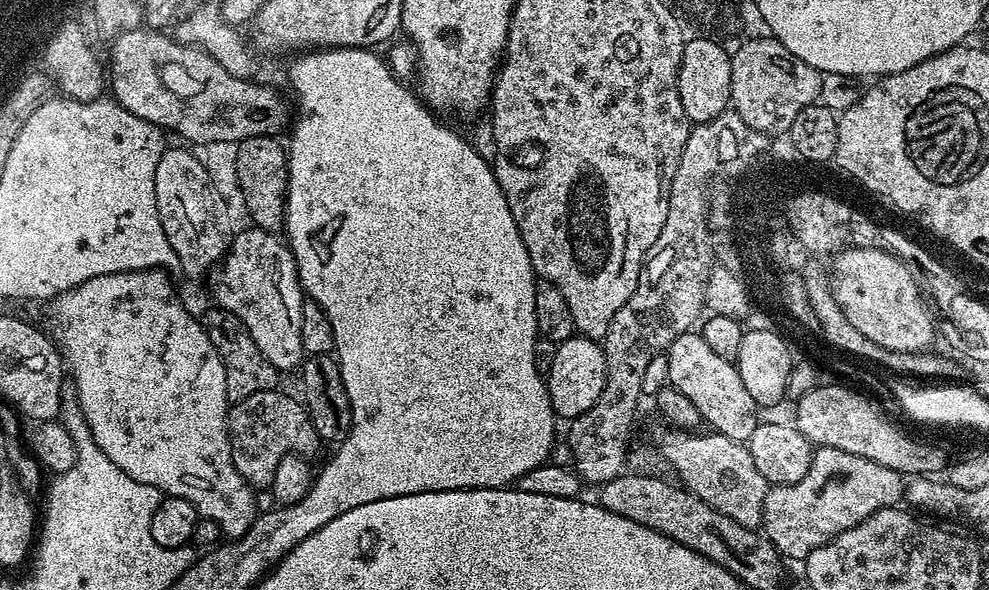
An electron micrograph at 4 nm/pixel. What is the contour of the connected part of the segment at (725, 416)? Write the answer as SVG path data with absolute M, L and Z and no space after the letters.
M696 330L683 332L668 347L666 355L669 385L686 394L686 397L694 402L703 423L711 431L721 432L726 438L747 442L758 423L758 405L754 398L750 398L735 363L722 358L722 354L714 354L714 350L710 350L710 345L706 343L706 338L702 338Z

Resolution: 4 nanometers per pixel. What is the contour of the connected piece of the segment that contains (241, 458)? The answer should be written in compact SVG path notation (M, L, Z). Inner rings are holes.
M281 390L271 392L259 392L250 394L250 398L242 398L235 401L228 409L228 438L232 441L232 461L242 474L247 484L253 489L267 489L271 485L275 471L282 458L295 453L297 456L312 458L312 455L322 447L320 436L314 430L314 426L308 417L308 410L299 399L287 396Z

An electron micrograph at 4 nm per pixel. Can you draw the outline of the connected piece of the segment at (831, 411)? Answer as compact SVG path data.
M840 382L834 383L838 384L821 383L810 390L810 394L795 401L794 427L813 446L846 450L846 454L870 458L870 462L878 462L878 466L886 466L912 478L921 474L936 474L940 467L945 467L942 449L907 436L898 425L891 424L886 418L888 416L876 404L872 405L862 393L855 392L852 388L843 388Z

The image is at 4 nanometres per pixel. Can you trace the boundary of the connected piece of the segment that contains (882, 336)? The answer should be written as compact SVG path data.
M850 252L840 258L836 293L861 332L889 347L917 349L928 340L934 321L920 297L921 285L906 265L903 259L890 260L876 252Z

